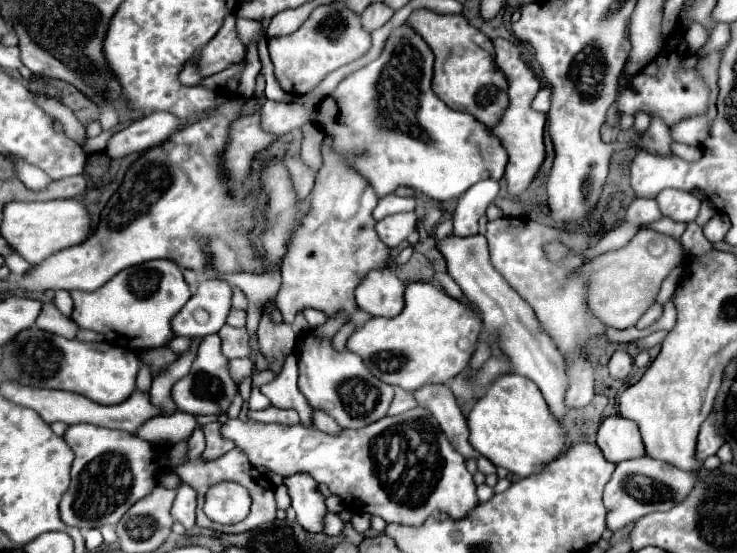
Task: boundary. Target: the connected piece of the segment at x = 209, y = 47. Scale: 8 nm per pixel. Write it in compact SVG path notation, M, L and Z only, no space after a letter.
M230 14L224 18L222 28L216 32L216 36L202 48L202 56L198 60L198 74L200 76L212 76L218 74L232 64L242 62L246 50L236 34L236 16Z

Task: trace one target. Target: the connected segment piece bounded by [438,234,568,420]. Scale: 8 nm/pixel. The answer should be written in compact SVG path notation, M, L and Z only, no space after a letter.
M450 234L444 240L438 240L438 250L442 252L442 256L446 260L448 274L460 286L464 296L472 304L476 304L478 310L482 312L484 330L494 334L500 350L510 356L510 360L514 364L514 372L530 378L544 394L550 410L554 410L552 414L558 420L562 420L562 416L566 412L564 392L568 386L566 372L564 372L564 358L556 350L552 340L546 334L542 334L542 330L538 328L538 322L536 322L536 316L534 316L534 310L530 308L530 304L518 296L518 292L498 274L498 270L494 270L494 266L490 262L486 237L482 234L468 237Z

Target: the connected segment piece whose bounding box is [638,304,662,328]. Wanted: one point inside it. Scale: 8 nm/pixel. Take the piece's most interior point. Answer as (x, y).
(655, 312)

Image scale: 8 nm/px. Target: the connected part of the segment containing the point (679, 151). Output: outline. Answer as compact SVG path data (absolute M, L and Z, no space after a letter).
M673 142L671 148L674 154L689 162L696 161L702 156L702 150L699 146Z

